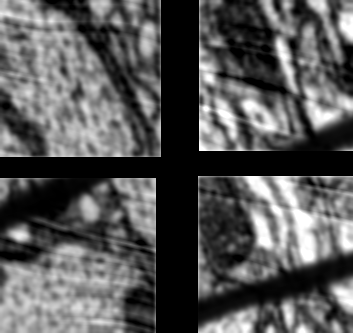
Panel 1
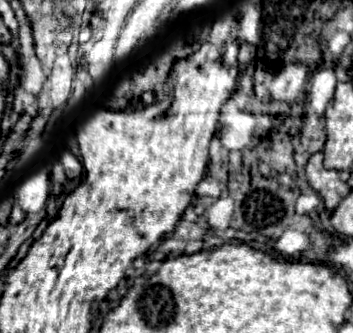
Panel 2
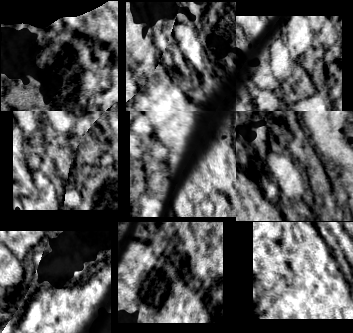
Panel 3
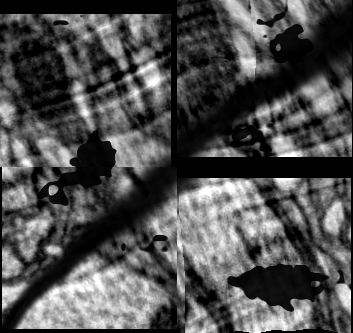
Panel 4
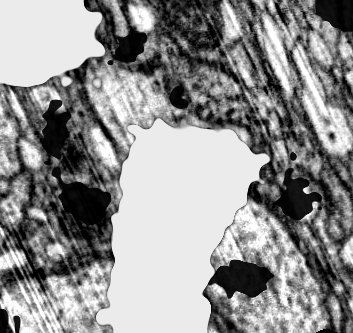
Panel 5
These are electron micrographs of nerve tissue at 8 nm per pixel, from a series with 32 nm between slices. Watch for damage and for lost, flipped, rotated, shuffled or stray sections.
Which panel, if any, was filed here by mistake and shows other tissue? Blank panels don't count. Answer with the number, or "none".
none

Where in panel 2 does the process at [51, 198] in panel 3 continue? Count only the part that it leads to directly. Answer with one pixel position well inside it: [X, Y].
[326, 182]

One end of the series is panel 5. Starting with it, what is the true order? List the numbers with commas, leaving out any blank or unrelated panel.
5, 4, 1, 2, 3

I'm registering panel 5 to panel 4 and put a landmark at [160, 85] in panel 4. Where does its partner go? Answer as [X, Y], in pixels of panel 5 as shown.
[153, 34]

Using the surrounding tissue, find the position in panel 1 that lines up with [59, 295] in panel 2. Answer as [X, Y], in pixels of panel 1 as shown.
[75, 124]

